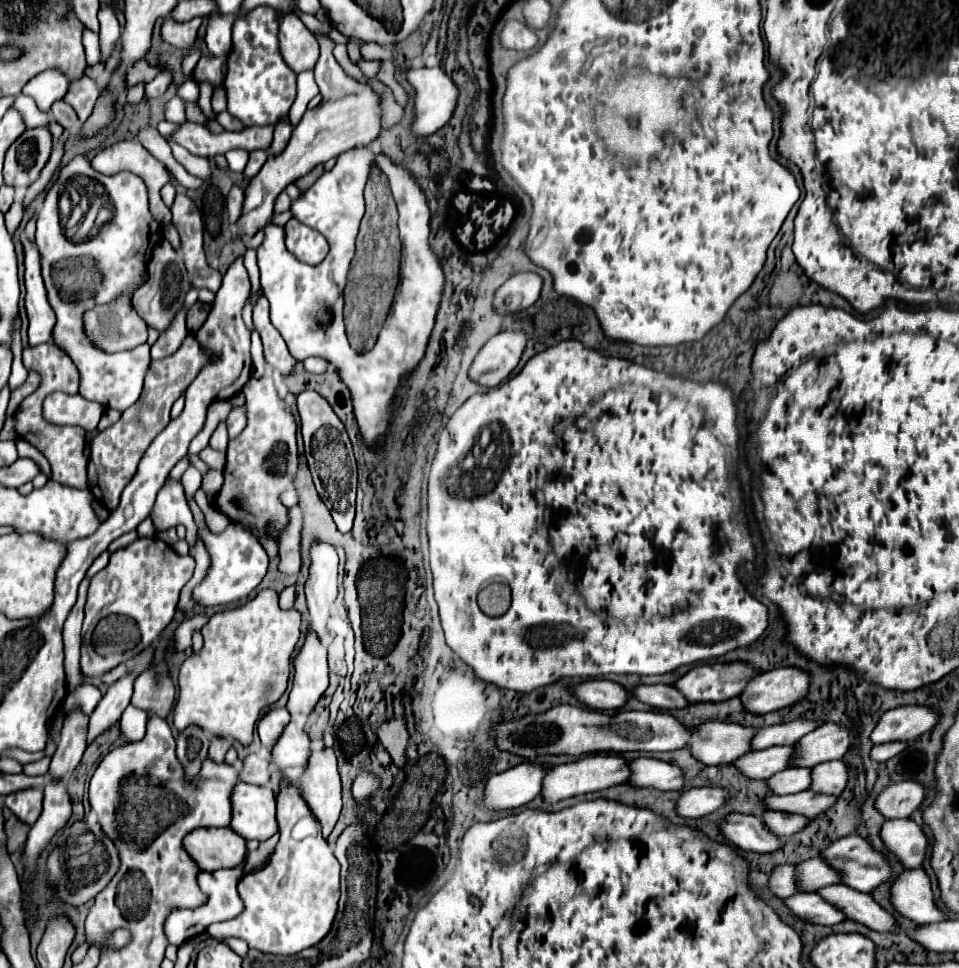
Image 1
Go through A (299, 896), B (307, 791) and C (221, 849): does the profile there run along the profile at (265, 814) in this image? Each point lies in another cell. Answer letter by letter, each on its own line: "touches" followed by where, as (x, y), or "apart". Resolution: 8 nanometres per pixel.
A: touches (275, 814)
B: apart
C: touches (238, 833)

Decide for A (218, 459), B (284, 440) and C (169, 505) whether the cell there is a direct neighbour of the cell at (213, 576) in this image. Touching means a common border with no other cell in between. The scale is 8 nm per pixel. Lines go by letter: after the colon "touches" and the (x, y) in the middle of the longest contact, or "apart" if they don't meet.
A: apart
B: touches (254, 535)
C: touches (194, 519)

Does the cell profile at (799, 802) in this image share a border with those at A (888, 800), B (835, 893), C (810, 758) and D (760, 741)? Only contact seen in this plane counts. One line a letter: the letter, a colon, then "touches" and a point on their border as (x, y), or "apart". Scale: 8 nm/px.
A: apart
B: apart
C: apart
D: apart

